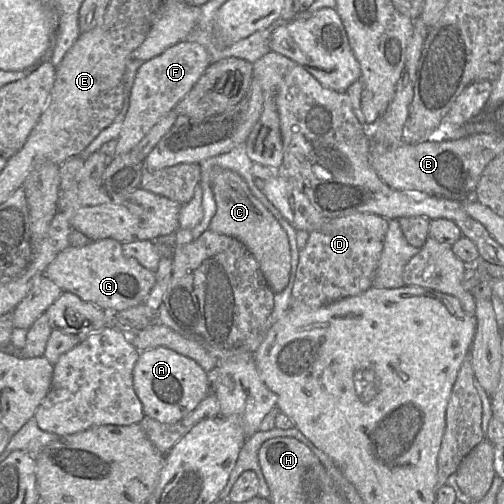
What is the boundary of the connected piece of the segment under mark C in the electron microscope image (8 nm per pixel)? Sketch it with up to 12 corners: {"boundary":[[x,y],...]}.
{"boundary":[[215,172],[208,230],[243,243],[271,290],[290,279],[288,237],[235,172]]}

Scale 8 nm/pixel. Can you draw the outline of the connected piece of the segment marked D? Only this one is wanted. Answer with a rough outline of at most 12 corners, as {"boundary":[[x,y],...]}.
{"boundary":[[358,213],[309,232],[289,308],[371,288],[386,218]]}

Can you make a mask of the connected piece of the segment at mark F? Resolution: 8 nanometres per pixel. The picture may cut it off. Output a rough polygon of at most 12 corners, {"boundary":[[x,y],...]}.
{"boundary":[[183,40],[137,71],[115,156],[196,84],[204,46]]}

